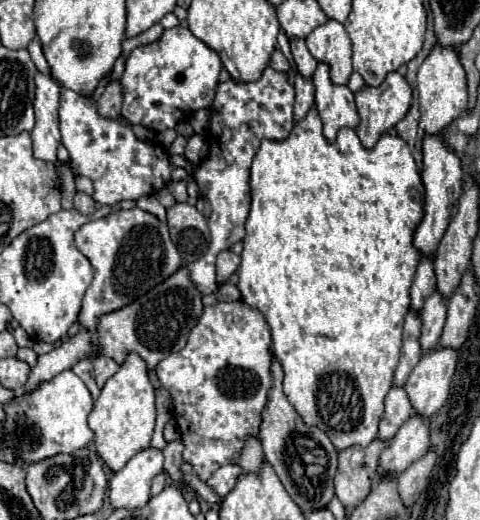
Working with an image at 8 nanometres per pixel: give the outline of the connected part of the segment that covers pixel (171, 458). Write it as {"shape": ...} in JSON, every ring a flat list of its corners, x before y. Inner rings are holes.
{"shape":[[177,439,173,442,169,442,167,444,167,448,163,450,163,454,165,454,165,472,171,476,171,480,173,482,181,482,181,484,185,484,185,478,183,478,183,474,181,474,181,452,183,452,183,442,181,439]]}

